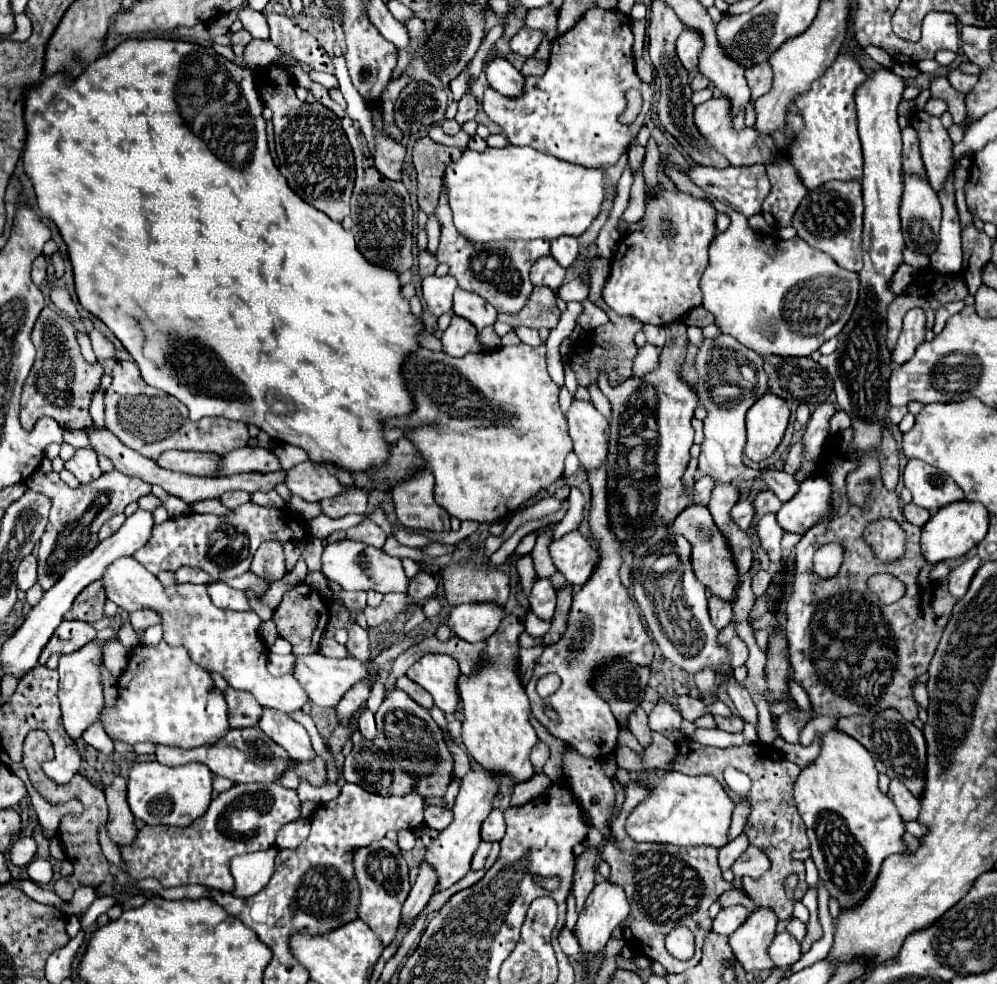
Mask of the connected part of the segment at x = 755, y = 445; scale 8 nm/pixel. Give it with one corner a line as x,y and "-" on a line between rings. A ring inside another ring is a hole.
766,392
746,414
748,440
744,454
754,462
768,458
780,444
788,418
788,404
782,398
776,398
776,394

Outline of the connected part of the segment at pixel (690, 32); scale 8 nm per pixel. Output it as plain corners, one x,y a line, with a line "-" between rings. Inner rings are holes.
686,28
676,40
676,52
688,72
694,72
698,66
698,56
704,50
704,38
698,30

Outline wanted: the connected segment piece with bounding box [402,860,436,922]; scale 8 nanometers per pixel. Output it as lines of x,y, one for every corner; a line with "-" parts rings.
420,862
420,872
416,878
416,884
412,886
404,908
402,908
402,920
404,922
412,922
416,918
416,914
422,912
422,908
428,904
430,896
434,894
436,888
436,872
428,862

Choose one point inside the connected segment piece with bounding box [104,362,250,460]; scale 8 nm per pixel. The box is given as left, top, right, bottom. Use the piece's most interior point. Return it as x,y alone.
152,423

